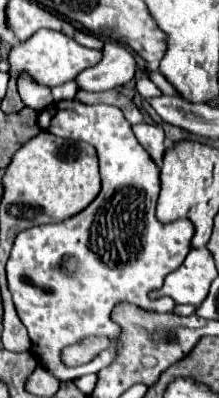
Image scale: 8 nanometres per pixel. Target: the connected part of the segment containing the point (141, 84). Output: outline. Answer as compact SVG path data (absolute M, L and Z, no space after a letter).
M146 78L136 80L136 90L140 92L142 98L150 98L150 96L160 96L160 94L162 94L162 90L160 90L154 82L150 82L150 80L146 80Z

